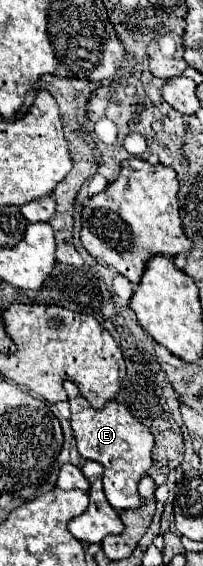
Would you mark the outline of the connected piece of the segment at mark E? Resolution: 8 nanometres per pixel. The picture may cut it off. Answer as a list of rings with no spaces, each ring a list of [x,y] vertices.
[[[72,381],[64,383],[64,389],[68,393],[70,401],[70,423],[76,437],[78,453],[84,459],[92,459],[104,465],[104,493],[108,503],[116,509],[138,509],[142,505],[138,495],[138,483],[142,477],[146,477],[150,465],[152,465],[152,449],[154,449],[154,437],[150,429],[140,423],[124,405],[118,401],[110,401],[104,409],[94,409],[86,397],[78,391],[78,387]]]

